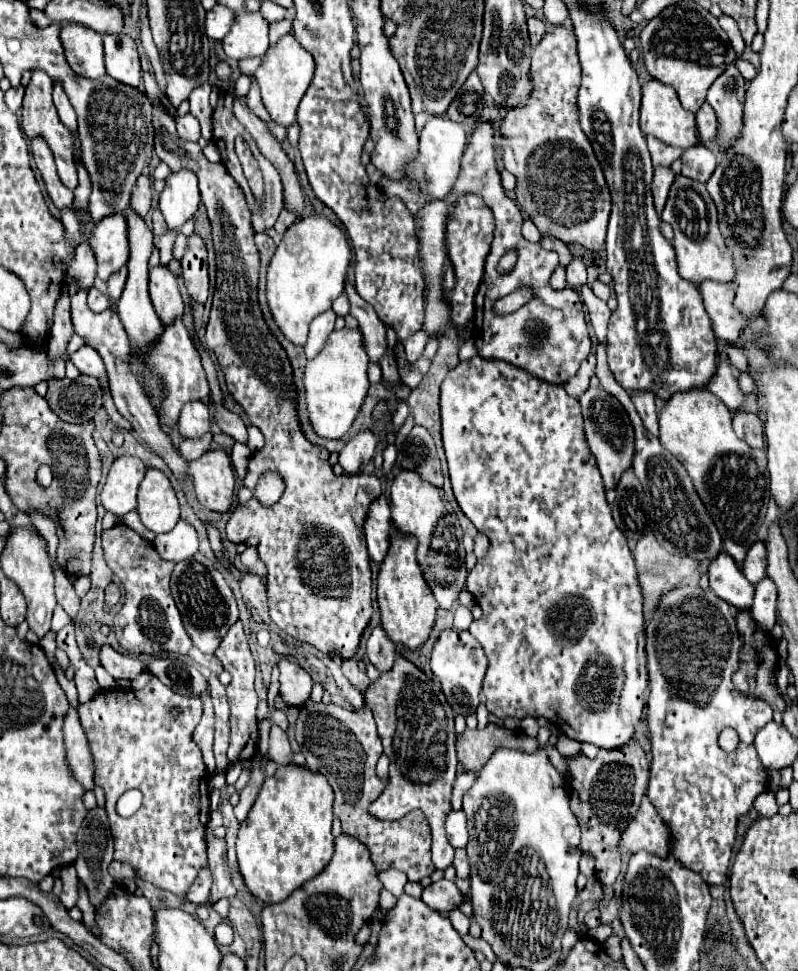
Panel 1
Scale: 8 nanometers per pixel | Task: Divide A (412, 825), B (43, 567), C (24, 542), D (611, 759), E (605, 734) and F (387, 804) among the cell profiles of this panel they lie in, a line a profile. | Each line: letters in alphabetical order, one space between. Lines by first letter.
A
B C
D
E
F

